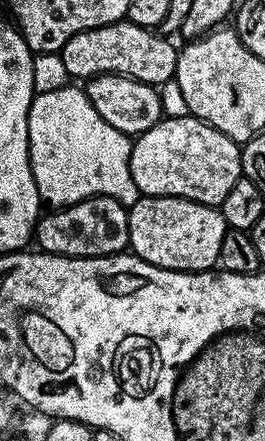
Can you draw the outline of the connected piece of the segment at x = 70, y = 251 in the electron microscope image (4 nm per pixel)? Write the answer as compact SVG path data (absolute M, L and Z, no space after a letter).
M91 196L67 208L41 215L36 222L34 244L51 256L114 256L123 253L128 243L128 208L109 196Z

